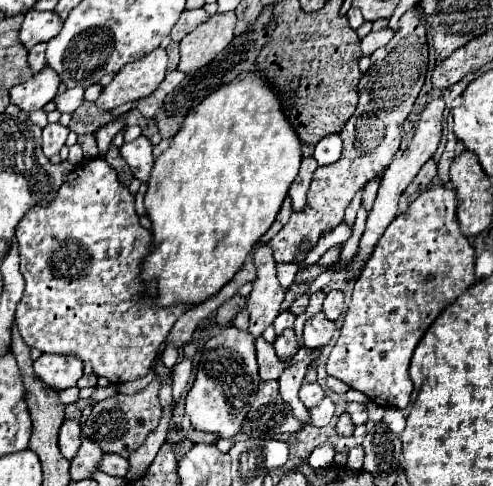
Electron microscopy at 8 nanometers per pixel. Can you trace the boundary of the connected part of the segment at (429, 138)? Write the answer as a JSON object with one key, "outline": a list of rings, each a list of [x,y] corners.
{"outline":[[[434,99],[432,103],[426,105],[426,109],[422,111],[422,117],[418,121],[418,127],[416,127],[416,133],[414,133],[412,143],[408,145],[406,151],[402,151],[400,155],[396,155],[394,161],[384,171],[384,177],[380,181],[380,189],[378,189],[378,195],[376,195],[374,207],[372,207],[372,211],[368,215],[368,221],[366,221],[366,231],[364,231],[364,235],[360,239],[358,253],[356,253],[354,261],[352,261],[352,273],[350,273],[350,277],[358,277],[358,271],[362,269],[362,265],[366,263],[366,259],[370,257],[370,251],[374,251],[374,245],[378,243],[378,239],[382,237],[382,233],[386,231],[386,227],[390,225],[390,221],[396,217],[400,193],[408,187],[408,183],[412,183],[412,179],[420,171],[420,167],[436,153],[438,143],[440,143],[440,135],[442,135],[442,111],[444,111],[444,101],[442,99]]]}

